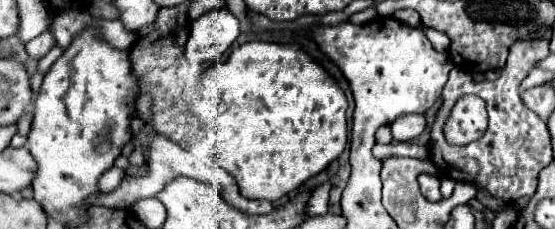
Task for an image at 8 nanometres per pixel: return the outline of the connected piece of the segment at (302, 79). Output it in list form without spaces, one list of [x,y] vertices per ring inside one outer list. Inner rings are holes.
[[[249,41],[234,48],[227,61],[201,68],[200,76],[196,76],[196,67],[187,61],[183,99],[187,109],[199,117],[199,139],[191,141],[185,151],[199,165],[209,161],[221,165],[237,181],[245,199],[279,201],[343,153],[347,145],[347,99],[325,69],[297,45]]]

